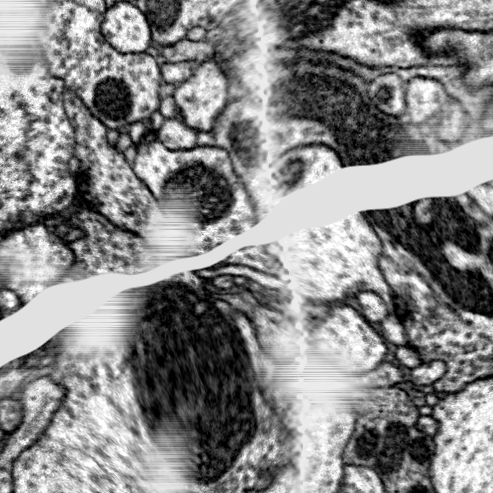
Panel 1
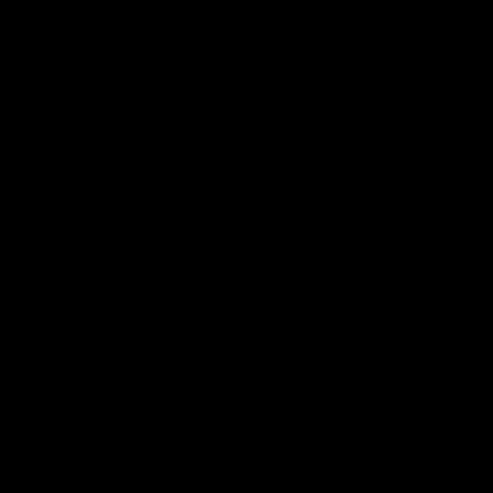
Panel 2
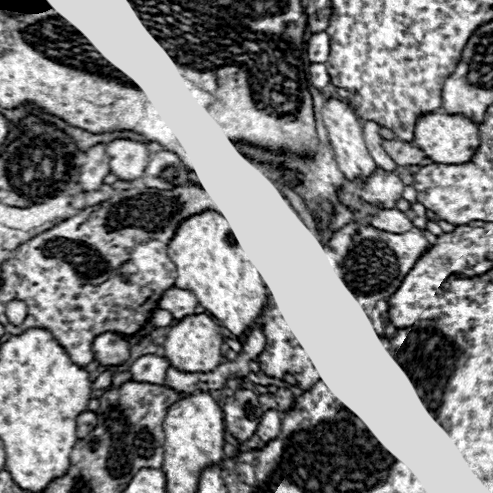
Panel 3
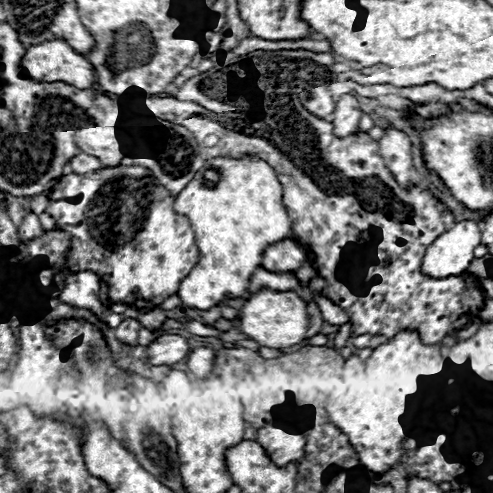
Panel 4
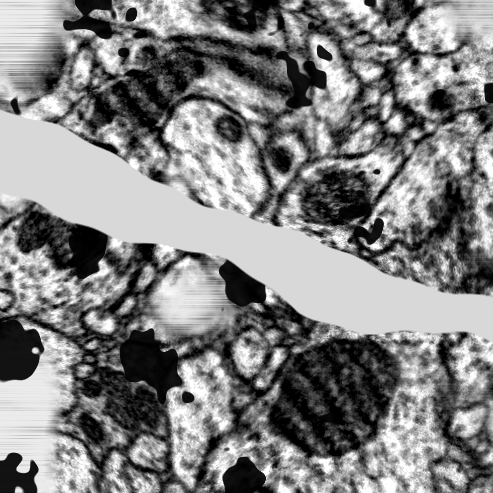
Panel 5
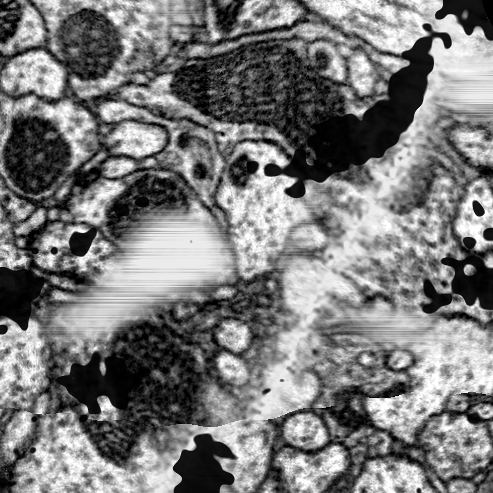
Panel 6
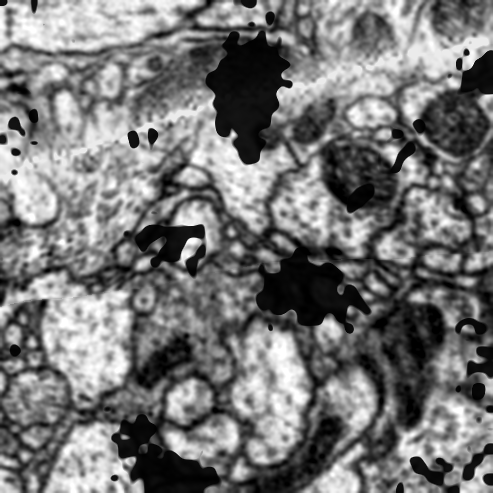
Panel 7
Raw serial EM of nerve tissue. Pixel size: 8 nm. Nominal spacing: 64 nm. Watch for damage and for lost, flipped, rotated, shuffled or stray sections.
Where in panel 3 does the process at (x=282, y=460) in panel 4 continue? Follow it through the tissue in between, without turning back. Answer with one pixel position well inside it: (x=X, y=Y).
(x=149, y=487)

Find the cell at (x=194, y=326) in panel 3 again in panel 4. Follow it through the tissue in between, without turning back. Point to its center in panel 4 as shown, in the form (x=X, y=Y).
(x=274, y=322)

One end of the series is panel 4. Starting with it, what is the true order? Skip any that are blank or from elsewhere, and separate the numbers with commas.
4, 7, 6, 1, 5, 3

